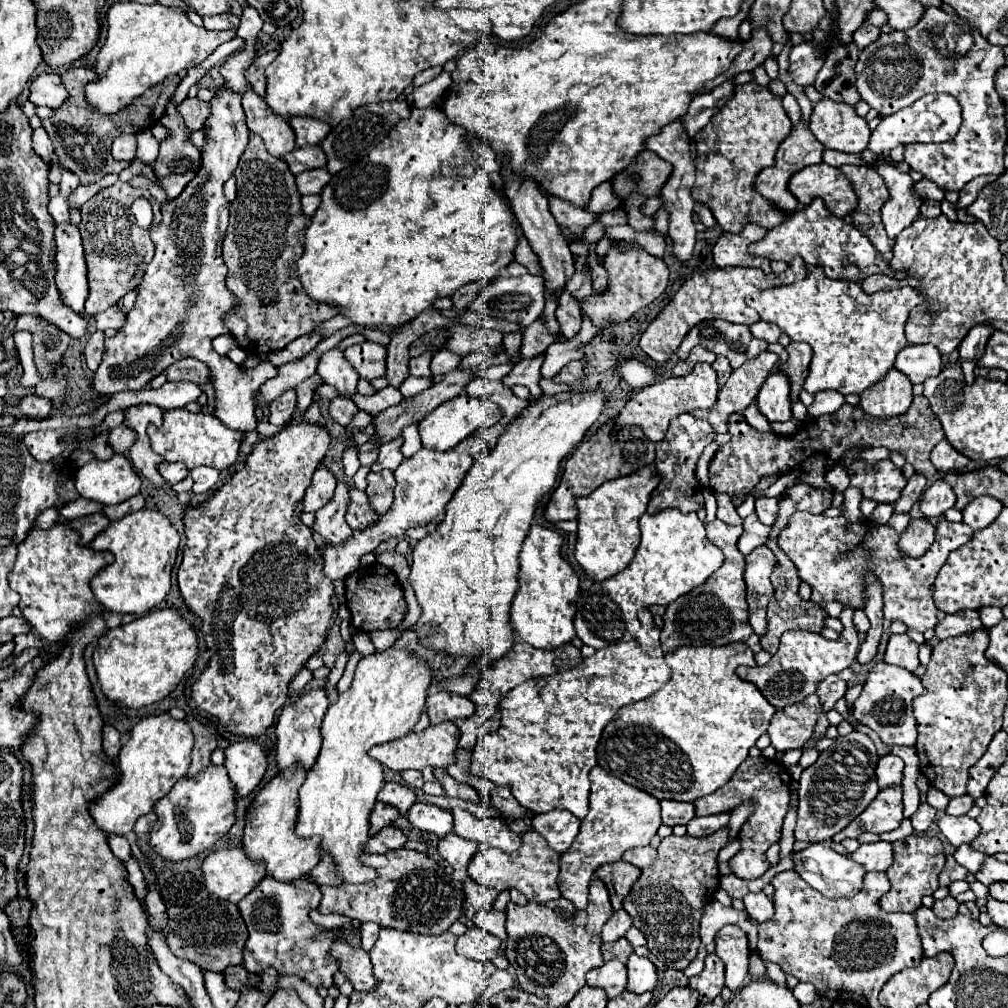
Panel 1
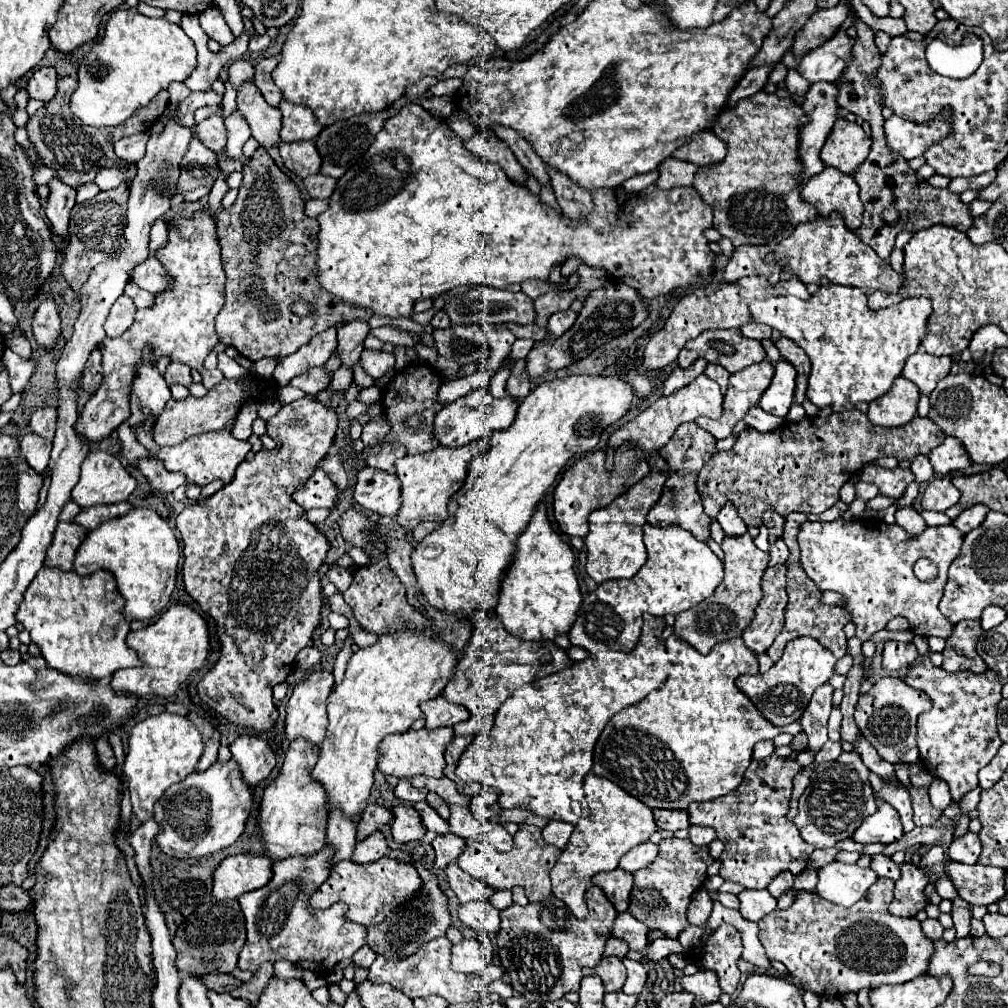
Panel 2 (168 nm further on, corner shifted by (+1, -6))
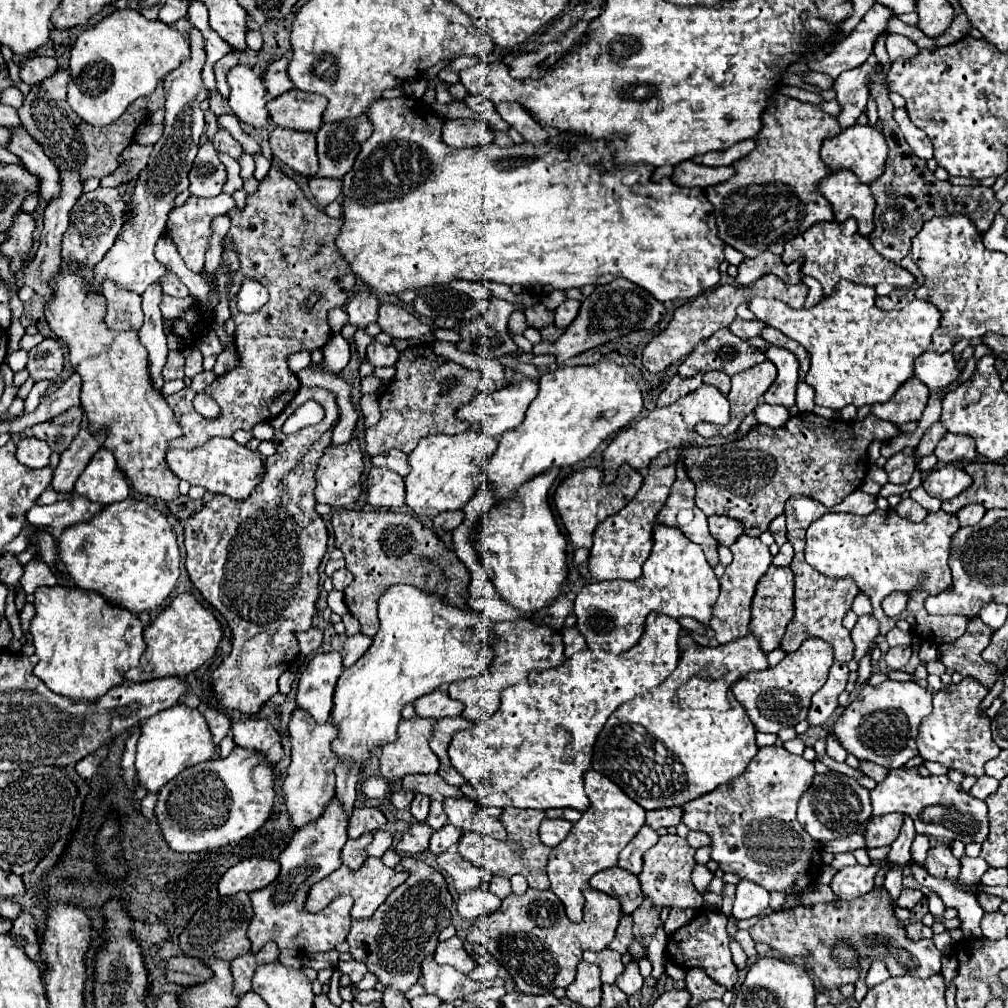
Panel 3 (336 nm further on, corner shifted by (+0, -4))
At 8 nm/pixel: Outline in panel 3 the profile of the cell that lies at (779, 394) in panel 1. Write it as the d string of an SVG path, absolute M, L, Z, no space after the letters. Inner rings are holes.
M767 346L761 350L767 354L767 360L771 360L777 366L777 378L765 392L763 396L765 402L771 406L785 406L787 410L793 408L797 390L797 372L799 372L799 362L795 354L777 346Z

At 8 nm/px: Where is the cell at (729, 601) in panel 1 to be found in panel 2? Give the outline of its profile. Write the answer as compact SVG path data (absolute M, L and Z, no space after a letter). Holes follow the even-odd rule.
M750 534L736 536L736 538L726 536L722 542L722 550L726 554L724 580L720 582L720 586L708 600L700 602L696 608L680 612L676 616L676 624L674 624L674 634L678 634L688 644L692 644L700 654L708 654L712 650L712 646L722 640L742 636L744 628L754 618L754 610L762 598L760 578L762 578L764 570L768 568L770 556L766 552L762 552L760 548L756 548Z

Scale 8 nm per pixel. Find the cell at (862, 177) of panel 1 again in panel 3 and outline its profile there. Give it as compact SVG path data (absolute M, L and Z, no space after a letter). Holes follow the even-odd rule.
M881 62L875 66L875 72L869 76L869 96L871 96L871 98L875 100L875 104L877 104L879 120L881 120L881 124L883 124L883 136L887 136L887 146L889 146L889 156L887 156L883 174L881 174L875 182L869 184L871 194L873 194L875 202L877 202L875 218L879 218L879 214L881 214L885 208L889 208L889 206L905 206L905 204L911 204L911 214L905 214L903 230L901 230L899 234L895 234L895 236L893 236L893 234L883 234L883 232L879 232L879 226L873 230L873 234L871 234L871 238L869 238L869 242L873 244L873 248L879 250L881 256L885 256L885 258L889 258L889 260L893 260L893 262L899 262L899 260L909 252L909 248L911 248L911 238L921 230L921 226L923 226L927 220L931 220L931 218L935 218L935 216L965 214L965 216L975 224L975 228L983 234L983 232L989 228L989 222L993 220L993 214L997 214L1001 202L995 200L995 192L993 192L991 188L987 188L987 186L951 186L951 184L947 184L947 182L939 182L939 180L933 176L933 172L925 166L925 160L917 158L917 156L909 150L909 146L907 146L907 142L905 142L905 138L903 138L899 126L893 122L893 116L891 116L891 114L893 114L893 102L891 102L891 98L889 98L887 74L885 74L885 68L883 68Z

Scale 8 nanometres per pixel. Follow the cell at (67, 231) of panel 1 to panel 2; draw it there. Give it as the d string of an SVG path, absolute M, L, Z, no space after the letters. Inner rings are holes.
M52 178L48 182L50 188L50 196L48 196L48 204L46 204L46 216L52 224L52 232L56 232L58 236L64 238L62 250L68 244L68 216L72 206L76 204L76 190L68 188L68 184L64 184L60 178Z

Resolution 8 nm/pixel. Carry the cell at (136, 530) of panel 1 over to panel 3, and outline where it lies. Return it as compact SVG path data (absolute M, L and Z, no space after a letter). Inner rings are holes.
M127 498L105 506L91 522L65 530L59 538L61 562L77 588L97 590L111 604L127 610L157 610L179 578L179 546L167 518L147 502Z

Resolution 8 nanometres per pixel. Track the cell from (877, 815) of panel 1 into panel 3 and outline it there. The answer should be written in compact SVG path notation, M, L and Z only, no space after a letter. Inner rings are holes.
M899 812L871 818L865 830L865 846L867 848L891 846L897 834L901 832L901 824L903 824L903 814Z

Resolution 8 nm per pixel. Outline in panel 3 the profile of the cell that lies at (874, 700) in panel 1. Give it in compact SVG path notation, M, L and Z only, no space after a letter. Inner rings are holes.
M885 680L879 686L863 686L859 696L845 708L831 730L841 746L859 760L871 760L885 768L901 768L919 754L915 746L917 728L931 710L933 702L929 688L923 688L917 682Z

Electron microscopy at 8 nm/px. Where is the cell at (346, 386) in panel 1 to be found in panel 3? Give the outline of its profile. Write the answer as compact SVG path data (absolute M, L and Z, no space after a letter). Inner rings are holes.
M367 290L359 292L359 294L353 294L353 298L347 304L349 324L363 330L369 324L377 322L377 310L379 310L379 302L377 302L375 294L371 294Z

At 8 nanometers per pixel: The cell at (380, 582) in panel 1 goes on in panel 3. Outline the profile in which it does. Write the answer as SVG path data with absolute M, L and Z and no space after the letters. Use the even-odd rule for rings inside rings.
M339 508L331 518L335 546L343 550L347 570L355 580L345 588L345 604L349 612L359 620L361 634L373 638L379 628L377 600L395 584L411 584L429 594L441 594L451 606L465 606L469 592L471 574L467 566L457 558L453 550L447 550L443 542L425 528L419 518L409 512L387 512L387 510L345 510ZM419 558L433 558L431 566L421 566Z

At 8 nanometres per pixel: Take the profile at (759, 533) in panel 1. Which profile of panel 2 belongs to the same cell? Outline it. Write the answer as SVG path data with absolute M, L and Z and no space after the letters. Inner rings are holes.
M776 540L776 542L770 546L770 552L768 552L768 554L770 554L770 564L784 564L784 562L788 560L788 556L790 556L784 540Z

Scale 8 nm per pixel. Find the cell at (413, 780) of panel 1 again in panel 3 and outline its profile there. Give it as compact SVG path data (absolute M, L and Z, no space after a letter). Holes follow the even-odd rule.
M399 790L399 792L391 794L391 802L395 804L395 808L403 810L403 808L407 808L411 804L413 796L415 796L415 792L411 792L411 790Z

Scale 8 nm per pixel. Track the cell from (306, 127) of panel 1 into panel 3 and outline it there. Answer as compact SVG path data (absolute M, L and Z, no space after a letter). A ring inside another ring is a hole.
M289 90L273 100L269 100L267 110L271 120L279 128L317 132L323 124L321 114L325 110L325 98L317 94L305 94L303 90Z

